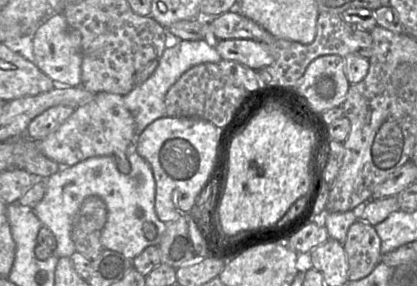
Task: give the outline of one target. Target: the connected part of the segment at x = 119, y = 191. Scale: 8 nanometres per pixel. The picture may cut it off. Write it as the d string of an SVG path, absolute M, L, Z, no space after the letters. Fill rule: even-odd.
M135 142L126 151L127 160L131 169L127 174L119 172L116 161L111 156L95 156L78 162L73 166L62 167L59 171L49 176L46 181L46 192L33 211L47 226L56 238L54 255L58 258L70 257L75 251L71 238L72 219L78 212L84 199L91 195L99 196L107 208L107 221L100 235L100 243L104 249L114 250L132 260L148 246L158 246L166 231L166 223L162 222L155 212L155 179L149 163L136 151Z

